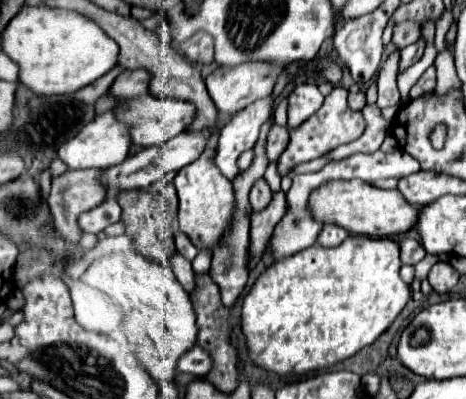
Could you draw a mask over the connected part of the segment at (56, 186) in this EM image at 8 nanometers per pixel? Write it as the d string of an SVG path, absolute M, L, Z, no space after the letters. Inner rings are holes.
M69 170L63 176L53 178L53 186L51 186L47 204L53 212L57 230L61 230L61 236L69 238L71 242L79 242L79 238L81 238L81 230L77 226L79 214L93 210L95 206L99 206L101 202L107 200L107 186L99 182L101 174L103 174L103 170Z

